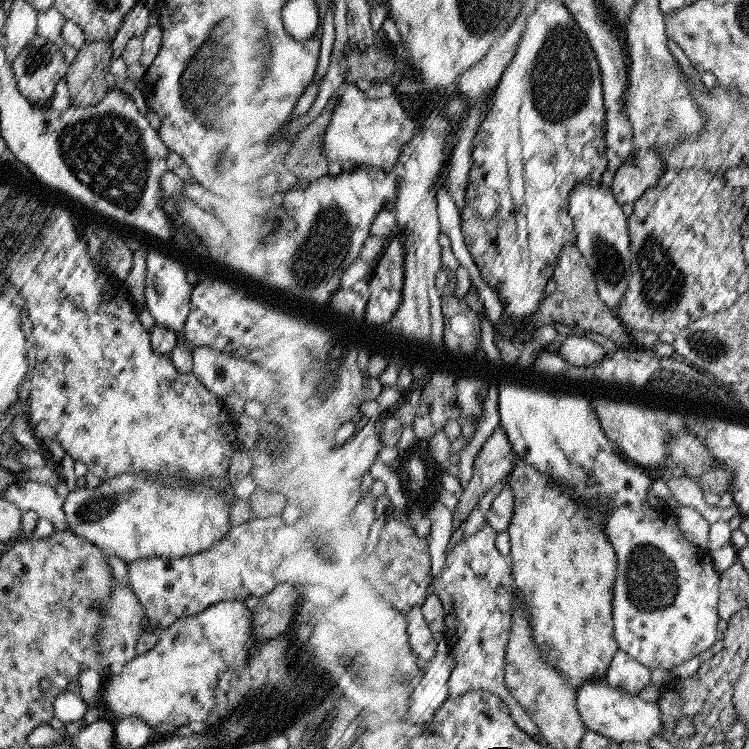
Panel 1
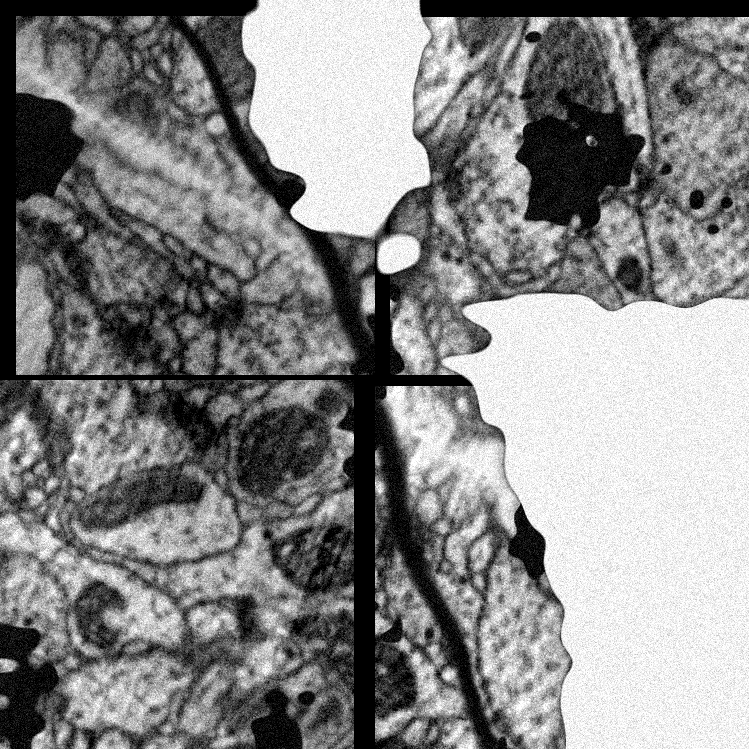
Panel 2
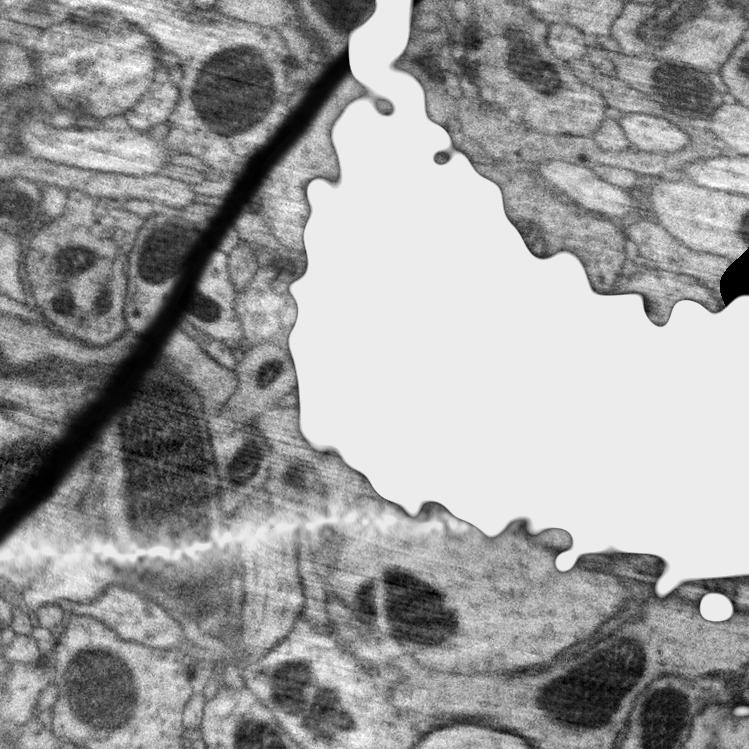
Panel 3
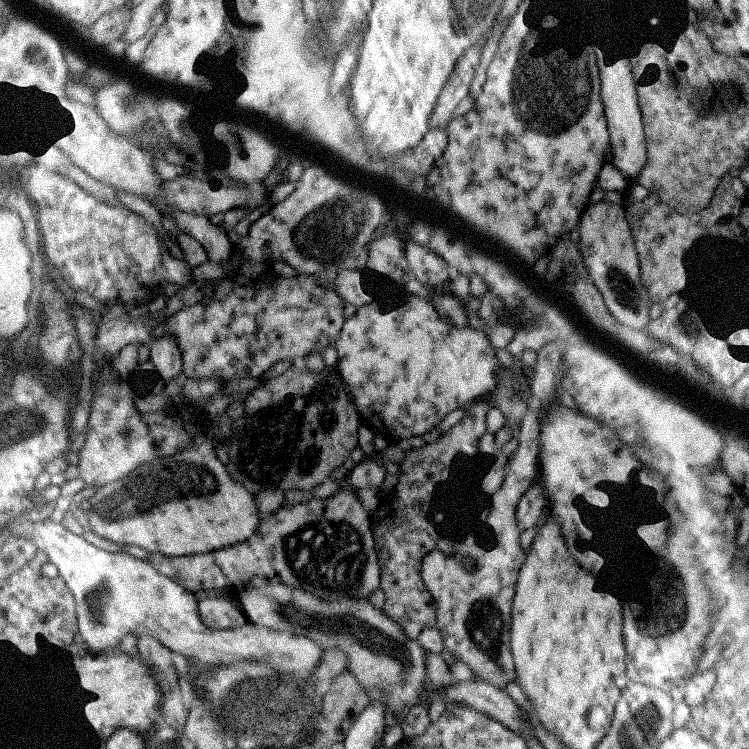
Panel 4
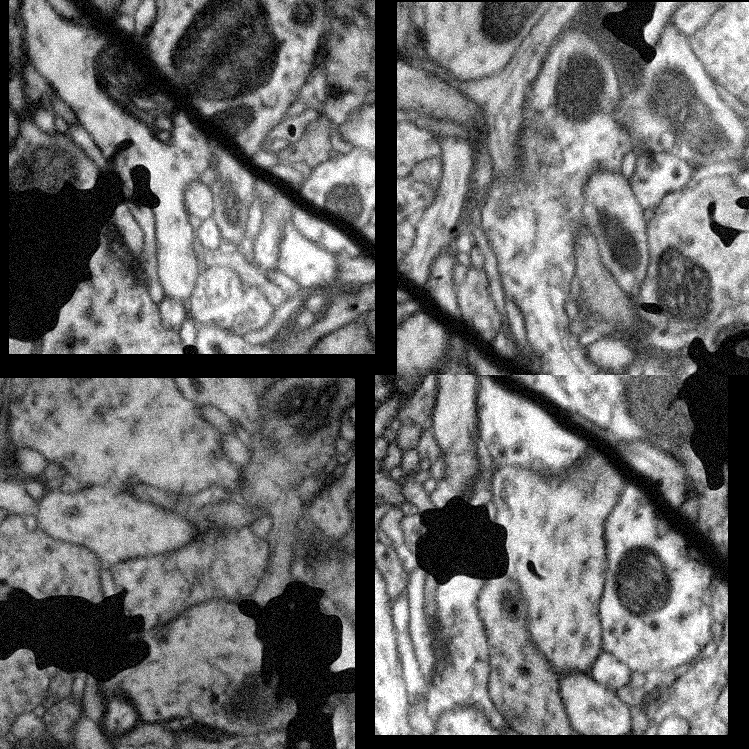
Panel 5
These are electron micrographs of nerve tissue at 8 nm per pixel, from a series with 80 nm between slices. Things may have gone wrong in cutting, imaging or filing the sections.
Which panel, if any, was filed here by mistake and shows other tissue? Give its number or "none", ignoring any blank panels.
3

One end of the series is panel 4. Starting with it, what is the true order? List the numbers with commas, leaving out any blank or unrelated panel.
4, 2, 1, 5

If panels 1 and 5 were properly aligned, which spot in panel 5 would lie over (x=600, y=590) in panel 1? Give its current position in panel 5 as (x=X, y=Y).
(x=587, y=594)

